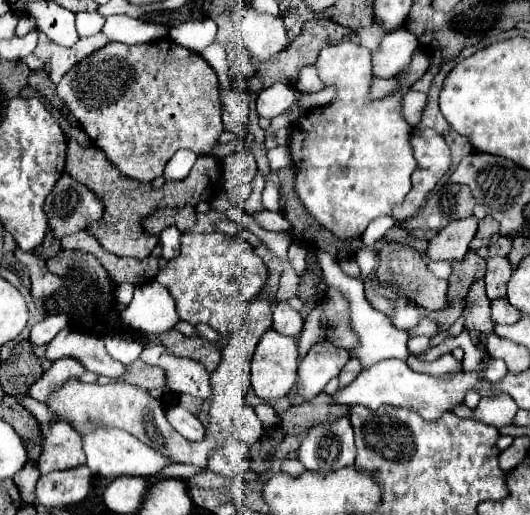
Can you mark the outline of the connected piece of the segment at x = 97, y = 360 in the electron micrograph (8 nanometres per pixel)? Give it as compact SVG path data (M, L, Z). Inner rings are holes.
M64 328L54 336L54 340L48 344L46 356L52 362L64 356L80 358L86 370L96 372L98 376L108 376L112 380L120 380L126 374L126 366L106 352L102 338L86 336L72 328Z

